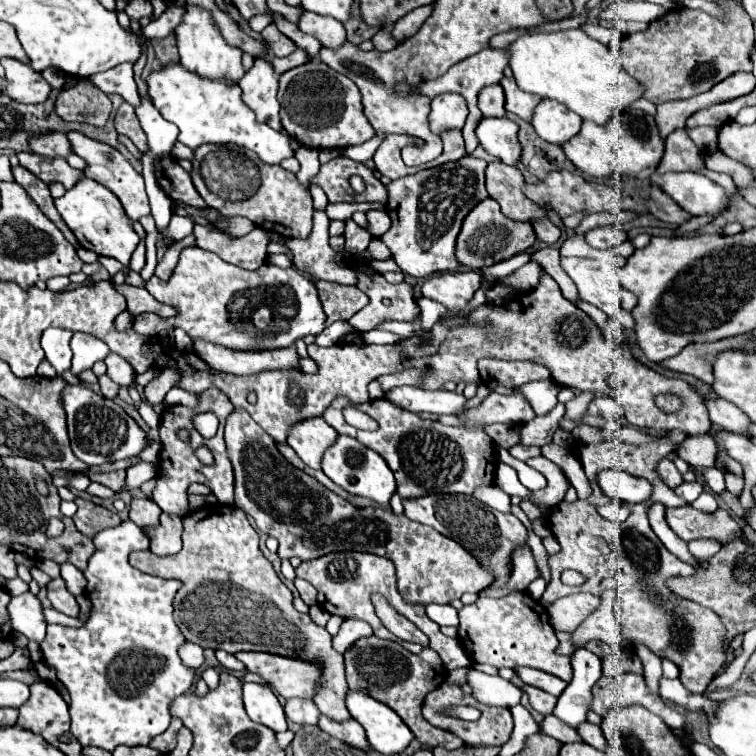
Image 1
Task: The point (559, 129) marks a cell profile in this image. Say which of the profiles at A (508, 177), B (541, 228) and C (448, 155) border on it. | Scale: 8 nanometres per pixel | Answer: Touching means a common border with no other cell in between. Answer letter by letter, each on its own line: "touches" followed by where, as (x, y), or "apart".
A: apart
B: apart
C: apart

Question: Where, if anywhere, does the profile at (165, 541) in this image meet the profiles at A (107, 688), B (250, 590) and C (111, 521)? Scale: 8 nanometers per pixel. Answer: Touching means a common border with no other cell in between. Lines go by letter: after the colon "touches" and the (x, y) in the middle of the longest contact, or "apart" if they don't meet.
A: touches (147, 538)
B: touches (180, 547)
C: apart

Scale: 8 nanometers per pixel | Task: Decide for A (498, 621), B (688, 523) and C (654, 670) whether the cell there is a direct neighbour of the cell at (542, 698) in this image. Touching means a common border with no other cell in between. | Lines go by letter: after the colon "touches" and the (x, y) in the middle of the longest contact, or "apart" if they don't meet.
A: apart
B: apart
C: apart

